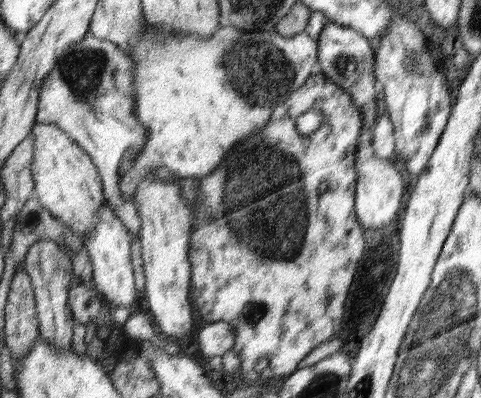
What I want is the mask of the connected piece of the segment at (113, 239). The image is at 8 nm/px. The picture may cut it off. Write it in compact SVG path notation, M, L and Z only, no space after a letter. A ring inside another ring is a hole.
M105 201L97 214L97 226L91 230L84 247L92 261L93 284L96 290L100 291L109 302L115 302L118 306L129 309L136 298L134 274L132 274L132 264L130 264L129 230L126 230L126 224L120 222L114 213Z

